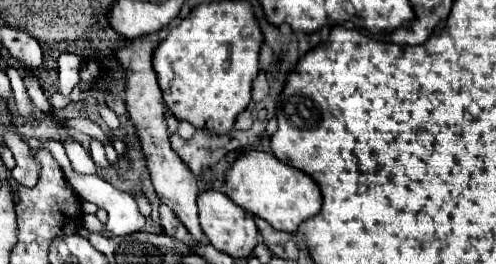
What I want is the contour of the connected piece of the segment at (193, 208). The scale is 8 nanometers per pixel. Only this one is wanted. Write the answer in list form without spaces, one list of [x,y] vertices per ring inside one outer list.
[[[153,33],[153,35],[147,35],[147,37],[133,39],[131,45],[117,51],[117,59],[127,73],[127,85],[125,85],[127,111],[131,115],[133,125],[137,127],[141,147],[143,147],[143,153],[147,157],[147,169],[149,169],[153,187],[155,187],[161,203],[169,205],[175,211],[175,215],[179,217],[179,221],[193,235],[193,239],[197,243],[201,243],[201,241],[205,241],[205,237],[203,237],[203,229],[199,227],[197,205],[195,205],[195,199],[199,195],[199,185],[197,185],[197,177],[189,171],[189,167],[185,167],[185,163],[179,159],[179,155],[169,145],[167,123],[165,123],[165,117],[163,117],[165,103],[163,103],[163,97],[161,97],[161,89],[157,85],[157,73],[151,65],[151,55],[153,55],[155,43],[157,43],[157,35]]]

